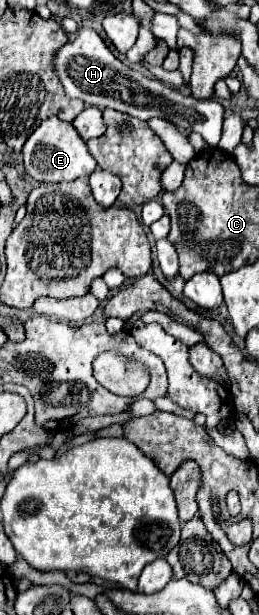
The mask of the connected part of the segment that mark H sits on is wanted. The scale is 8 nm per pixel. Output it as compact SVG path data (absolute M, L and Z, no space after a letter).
M81 28L75 34L75 40L69 40L65 46L61 46L55 52L53 72L63 84L65 94L69 98L83 100L85 106L113 108L113 110L137 116L139 120L161 116L173 122L181 132L187 132L187 134L199 132L207 140L209 146L217 146L221 138L221 124L225 118L225 108L217 100L197 102L197 98L183 96L179 90L173 90L171 86L155 78L149 78L143 72L131 70L129 66L125 66L111 54L103 38L91 28Z

